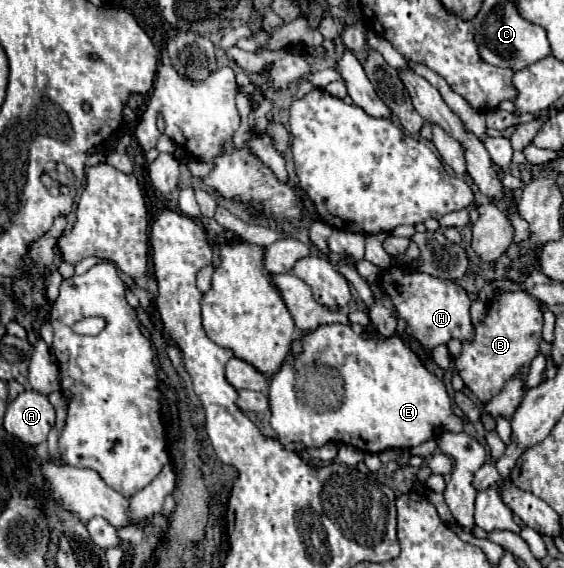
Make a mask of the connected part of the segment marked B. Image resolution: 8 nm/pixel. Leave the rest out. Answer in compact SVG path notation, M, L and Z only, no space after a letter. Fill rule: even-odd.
M514 291L514 293L504 293L504 295L498 295L496 297L498 301L492 303L488 307L488 315L486 315L486 321L482 325L476 327L476 339L468 345L464 345L464 351L462 355L456 359L456 369L462 377L462 381L466 383L466 387L482 401L482 403L488 403L502 387L504 383L522 369L524 365L524 373L528 371L530 367L530 361L536 357L538 353L538 341L542 339L542 311L538 307L538 303L526 293L526 291Z

